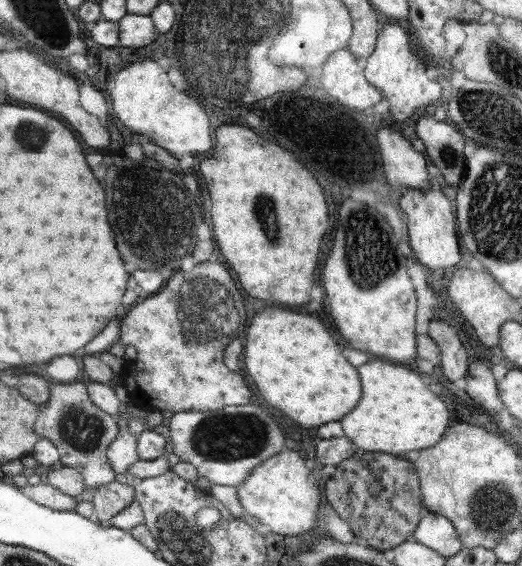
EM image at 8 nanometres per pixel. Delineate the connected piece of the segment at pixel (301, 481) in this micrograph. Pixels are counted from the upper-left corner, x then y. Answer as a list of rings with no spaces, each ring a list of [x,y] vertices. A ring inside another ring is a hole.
[[[284,449],[257,466],[247,480],[237,486],[237,495],[244,511],[263,525],[269,525],[272,533],[301,535],[313,529],[317,523],[317,507],[321,503],[315,477],[305,467],[305,461],[297,452]]]

